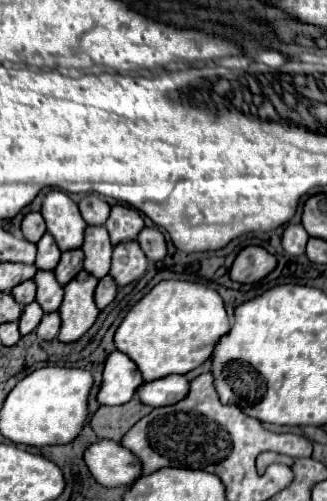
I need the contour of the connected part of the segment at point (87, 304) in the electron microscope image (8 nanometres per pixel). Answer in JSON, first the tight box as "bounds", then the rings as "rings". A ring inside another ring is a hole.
{"bounds":[59,270,99,342],"rings":[[[81,270],[71,282],[65,284],[65,298],[59,308],[63,320],[59,332],[61,342],[75,342],[93,326],[99,314],[99,308],[93,300],[97,282],[99,280],[95,276]]]}

